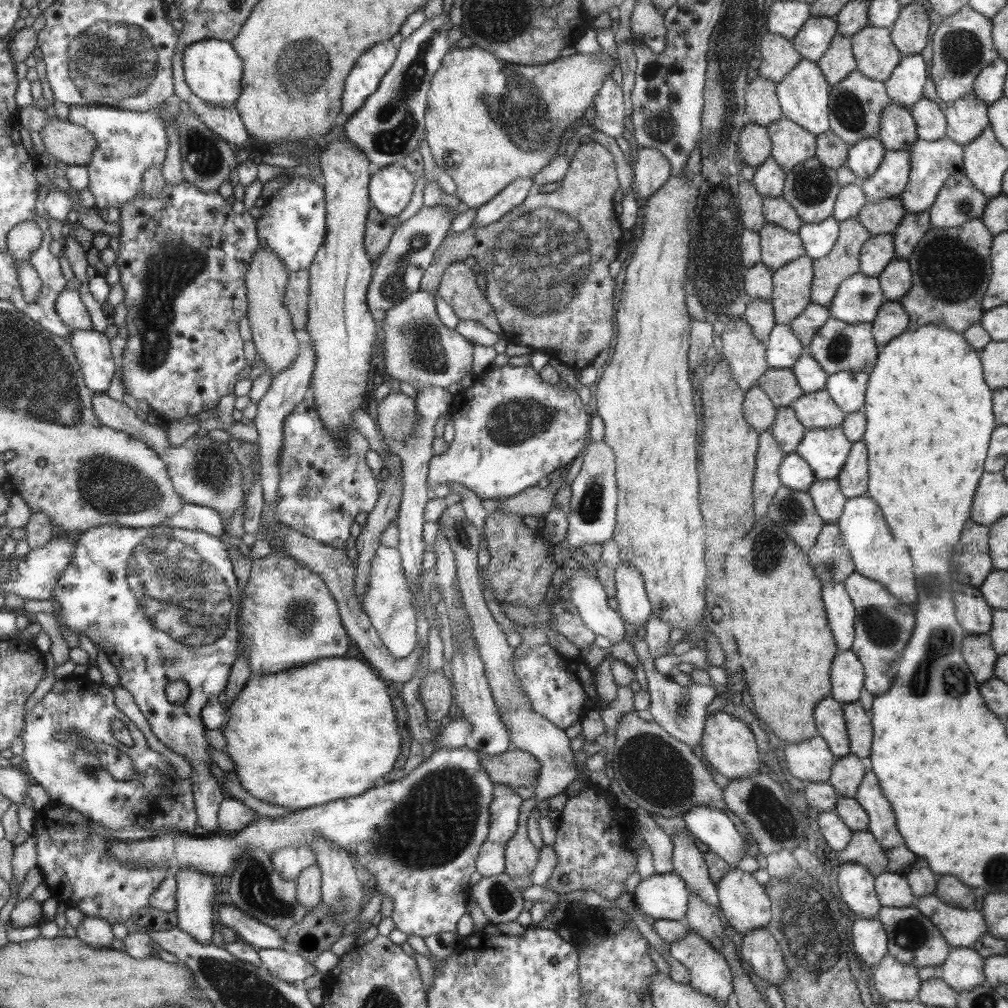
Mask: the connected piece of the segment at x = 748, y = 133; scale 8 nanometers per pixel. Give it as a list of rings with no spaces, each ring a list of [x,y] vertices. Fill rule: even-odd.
[[[748,122],[739,136],[738,146],[741,159],[748,166],[761,166],[770,156],[773,144],[770,144],[766,127]]]

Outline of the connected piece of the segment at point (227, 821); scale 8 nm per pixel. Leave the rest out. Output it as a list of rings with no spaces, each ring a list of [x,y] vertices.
[[[232,798],[226,799],[219,808],[221,833],[235,833],[245,830],[259,817],[259,814],[255,813],[255,810],[244,804],[244,802]]]

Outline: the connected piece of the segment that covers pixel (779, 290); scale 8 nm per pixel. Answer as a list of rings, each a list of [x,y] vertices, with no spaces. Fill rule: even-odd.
[[[801,256],[773,272],[773,296],[770,303],[776,314],[776,325],[789,325],[810,304],[813,290],[812,259]]]

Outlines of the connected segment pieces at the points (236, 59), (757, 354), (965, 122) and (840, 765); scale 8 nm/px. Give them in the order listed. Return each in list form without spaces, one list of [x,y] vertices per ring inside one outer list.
[[[210,39],[189,44],[183,52],[183,69],[185,81],[192,94],[213,106],[230,106],[236,103],[238,96],[242,94],[244,61],[230,41]]]
[[[742,318],[726,319],[721,340],[723,356],[742,392],[748,392],[768,371],[768,349],[753,335],[753,329]]]
[[[974,92],[954,103],[948,103],[945,110],[948,117],[947,137],[963,147],[976,140],[989,126],[989,106],[982,103]]]
[[[853,753],[838,757],[833,764],[829,783],[833,785],[840,796],[855,798],[867,774],[867,765],[865,760]]]

